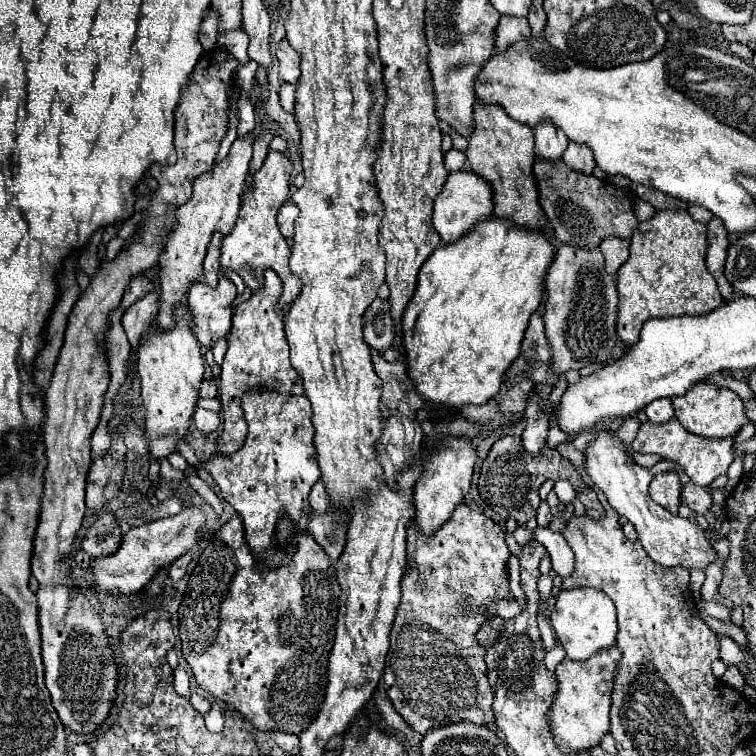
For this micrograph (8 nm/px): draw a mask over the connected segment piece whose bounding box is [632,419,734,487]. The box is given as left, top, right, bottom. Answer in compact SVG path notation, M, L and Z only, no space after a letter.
M672 419L662 425L656 425L650 421L642 423L632 443L634 451L638 453L656 453L656 455L662 455L664 459L678 463L680 467L684 467L686 475L696 485L702 485L702 487L708 487L718 475L724 475L728 471L730 463L734 461L732 445L734 445L734 439L706 439L706 437L690 435L690 431L686 431L682 423L678 423L678 419Z

